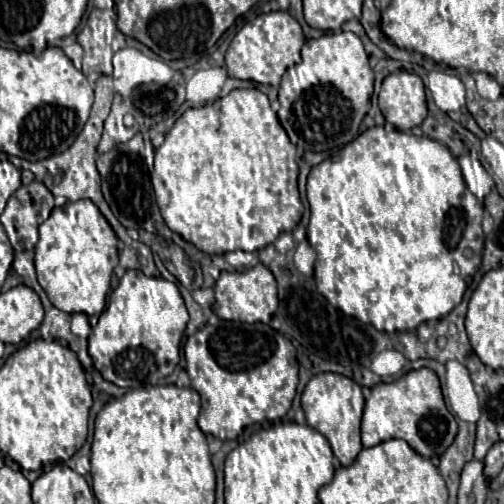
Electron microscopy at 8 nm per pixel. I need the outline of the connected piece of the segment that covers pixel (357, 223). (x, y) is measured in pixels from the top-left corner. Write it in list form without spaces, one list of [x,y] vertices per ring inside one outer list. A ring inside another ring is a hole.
[[[382,126],[368,128],[358,138],[354,138],[348,146],[344,146],[334,158],[324,160],[310,170],[306,193],[308,204],[310,204],[307,239],[318,254],[314,276],[316,276],[316,284],[318,284],[320,294],[324,294],[324,298],[332,306],[336,306],[338,310],[342,310],[348,316],[358,318],[360,322],[372,324],[380,332],[402,332],[402,330],[416,330],[424,322],[440,320],[444,314],[448,314],[454,306],[460,304],[460,300],[464,296],[464,270],[466,270],[466,288],[468,288],[472,274],[480,268],[482,248],[484,248],[484,232],[482,232],[480,222],[482,222],[484,208],[478,202],[478,198],[474,194],[470,194],[470,190],[466,188],[458,160],[450,154],[450,150],[444,144],[440,144],[436,140],[422,138],[422,136],[398,132],[398,130],[386,132]]]

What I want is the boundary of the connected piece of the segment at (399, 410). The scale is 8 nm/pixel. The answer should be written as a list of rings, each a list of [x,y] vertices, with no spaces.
[[[430,368],[410,370],[394,382],[380,382],[372,388],[362,416],[362,444],[366,448],[380,442],[402,438],[420,456],[440,456],[456,438],[456,418],[448,412],[438,376]]]

